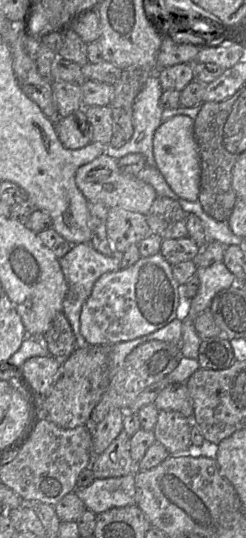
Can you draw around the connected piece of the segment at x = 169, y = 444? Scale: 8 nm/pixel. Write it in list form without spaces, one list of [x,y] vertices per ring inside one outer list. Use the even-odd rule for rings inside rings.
[[[159,411],[153,429],[155,439],[170,455],[179,455],[191,445],[192,420],[175,411]]]

